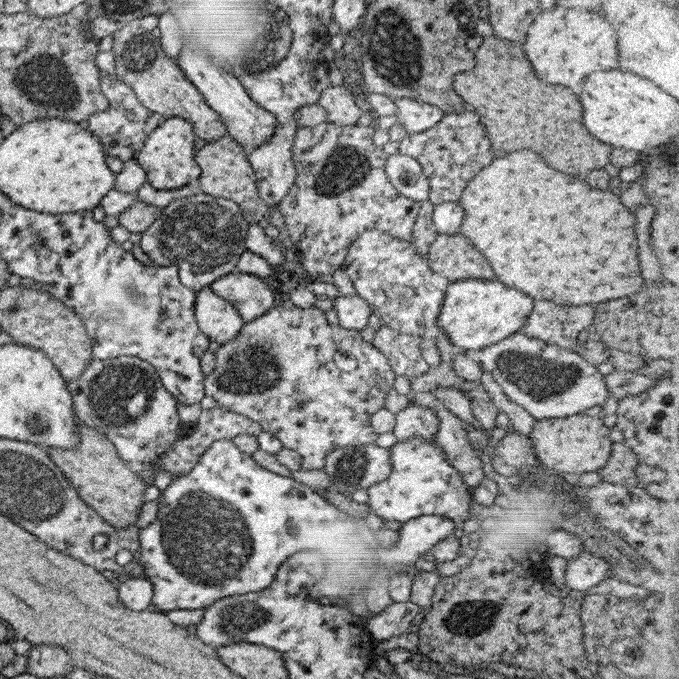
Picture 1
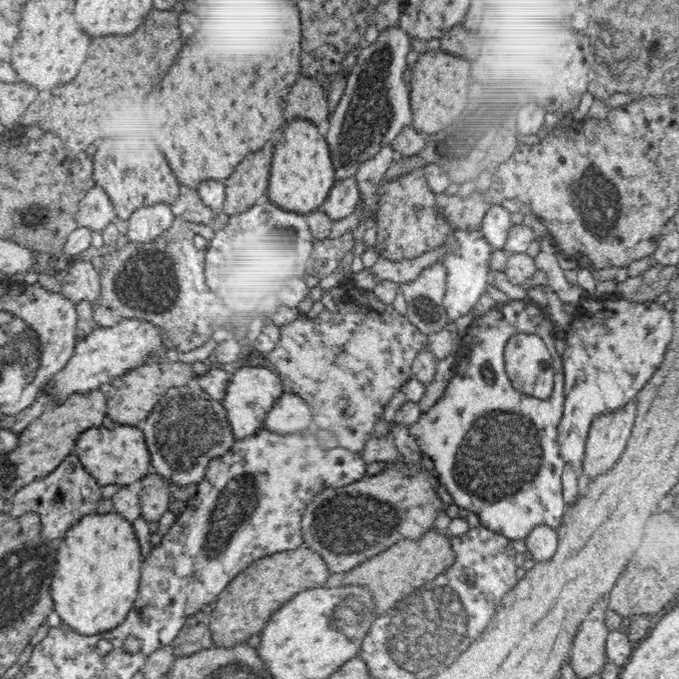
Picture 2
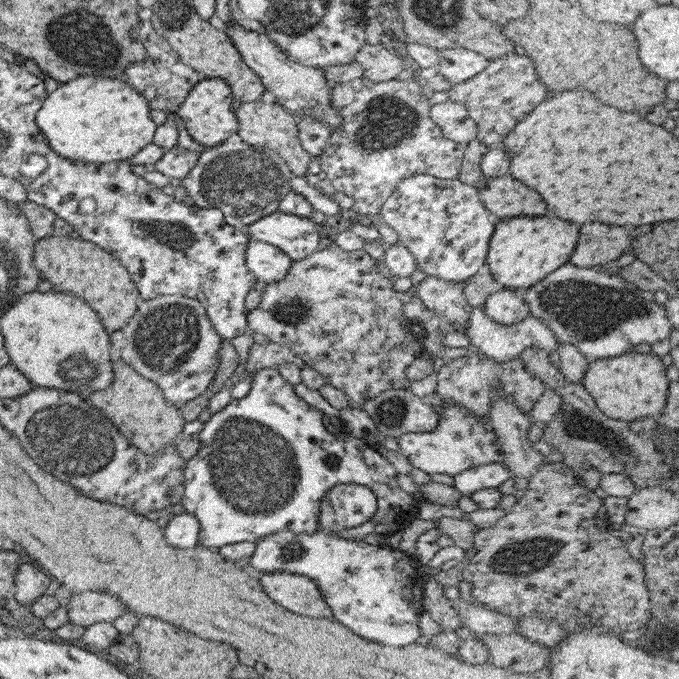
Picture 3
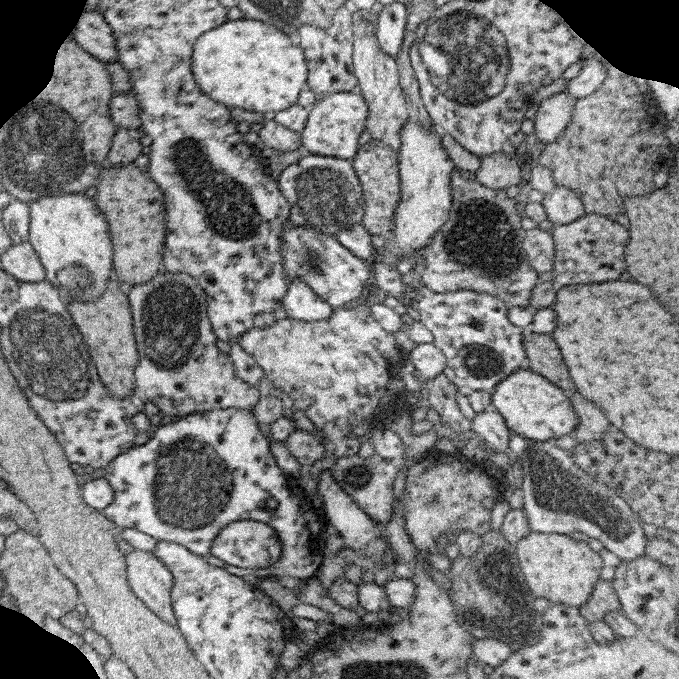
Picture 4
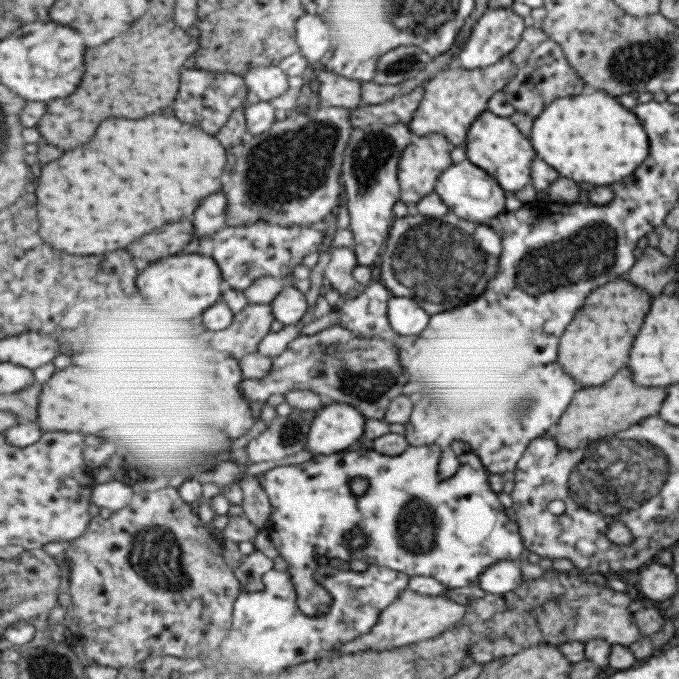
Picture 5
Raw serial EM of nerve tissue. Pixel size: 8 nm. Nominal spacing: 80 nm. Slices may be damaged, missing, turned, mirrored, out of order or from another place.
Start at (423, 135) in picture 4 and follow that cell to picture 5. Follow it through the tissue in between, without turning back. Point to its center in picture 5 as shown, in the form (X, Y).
(371, 161)

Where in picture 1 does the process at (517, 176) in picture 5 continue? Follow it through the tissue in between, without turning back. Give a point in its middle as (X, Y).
(168, 156)

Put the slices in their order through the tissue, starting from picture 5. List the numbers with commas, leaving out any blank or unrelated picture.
5, 4, 2, 3, 1

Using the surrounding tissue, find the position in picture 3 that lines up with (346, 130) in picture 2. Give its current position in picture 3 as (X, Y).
(570, 290)

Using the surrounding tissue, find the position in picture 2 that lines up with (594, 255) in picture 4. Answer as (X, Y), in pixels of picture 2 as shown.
(134, 166)

